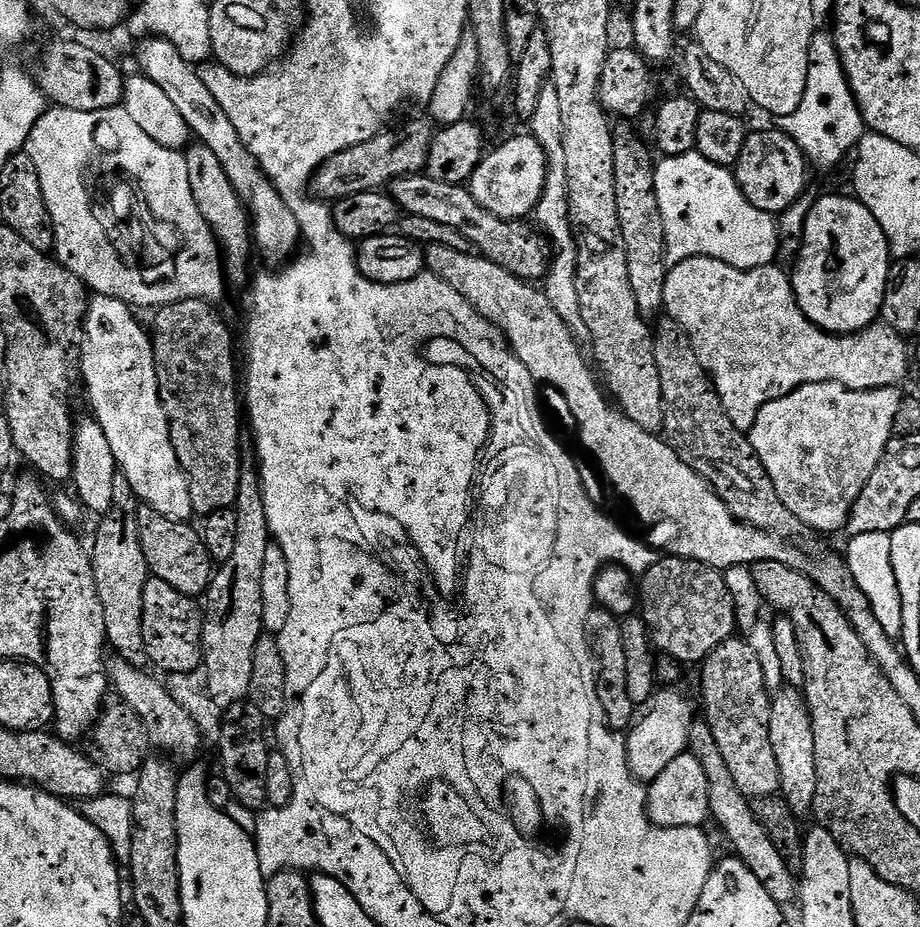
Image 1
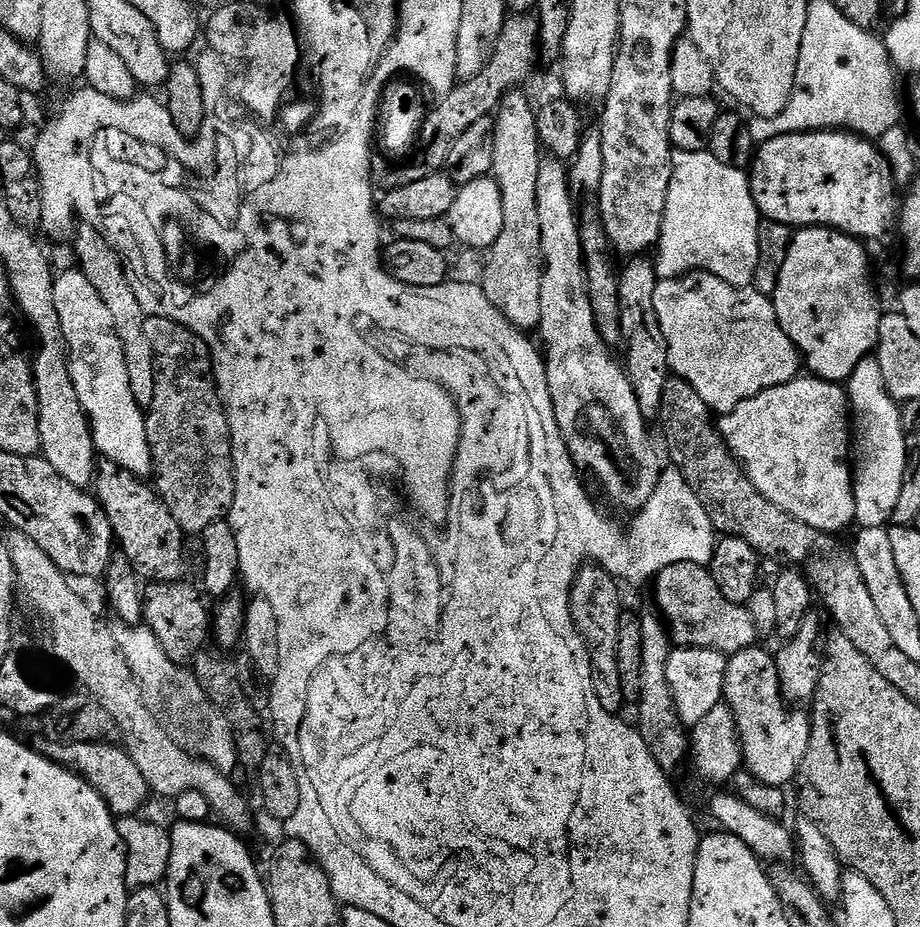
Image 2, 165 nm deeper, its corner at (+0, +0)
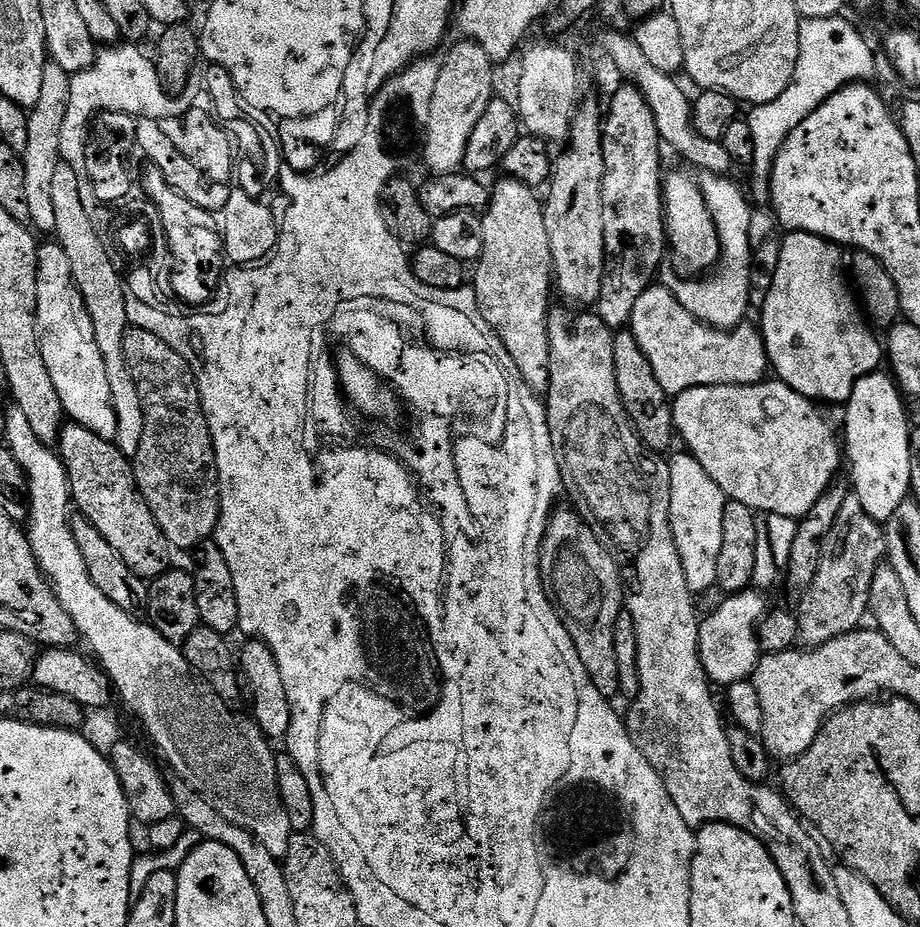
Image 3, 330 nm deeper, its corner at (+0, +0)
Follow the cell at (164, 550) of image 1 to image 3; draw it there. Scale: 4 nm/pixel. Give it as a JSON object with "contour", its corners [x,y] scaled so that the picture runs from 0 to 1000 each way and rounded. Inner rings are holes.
{"contour":[[[77,455],[71,456],[65,464],[63,491],[74,512],[82,551],[97,561],[120,589],[124,589],[128,602],[158,628],[171,626],[177,617],[184,616],[183,581],[150,529],[142,495],[132,490],[123,476],[107,472],[102,464]]]}

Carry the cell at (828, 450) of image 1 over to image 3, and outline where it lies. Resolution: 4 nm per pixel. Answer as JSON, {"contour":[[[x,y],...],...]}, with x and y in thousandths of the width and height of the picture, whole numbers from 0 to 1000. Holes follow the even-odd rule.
{"contour":[[[835,408],[824,414],[812,414],[811,416],[759,416],[754,421],[746,421],[739,427],[730,431],[730,458],[735,461],[738,474],[743,474],[742,482],[760,498],[763,507],[776,516],[776,520],[787,530],[791,539],[801,539],[808,546],[816,548],[822,554],[852,556],[863,562],[876,556],[896,536],[896,531],[910,517],[909,508],[915,505],[915,479],[911,474],[911,466],[900,458],[900,453],[890,444],[888,437],[867,425],[859,416],[851,414],[847,408]]]}

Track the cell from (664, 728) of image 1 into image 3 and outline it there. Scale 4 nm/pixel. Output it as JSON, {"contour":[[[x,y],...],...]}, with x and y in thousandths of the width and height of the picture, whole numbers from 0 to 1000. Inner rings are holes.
{"contour":[[[826,636],[788,642],[787,648],[770,666],[766,663],[762,668],[759,684],[761,713],[775,739],[790,740],[812,734],[824,718],[828,707],[824,674],[837,659],[830,643]]]}

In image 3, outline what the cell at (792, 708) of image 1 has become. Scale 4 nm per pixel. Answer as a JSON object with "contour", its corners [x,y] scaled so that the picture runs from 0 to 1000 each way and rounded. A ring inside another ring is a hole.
{"contour":[[[923,533],[920,542],[915,542],[915,551],[911,553],[902,576],[898,576],[889,620],[868,644],[870,657],[863,660],[868,689],[873,694],[875,690],[879,700],[893,697],[921,682],[929,682],[938,674],[935,672],[946,660],[946,632],[962,600],[959,565],[941,554],[930,534]]]}

